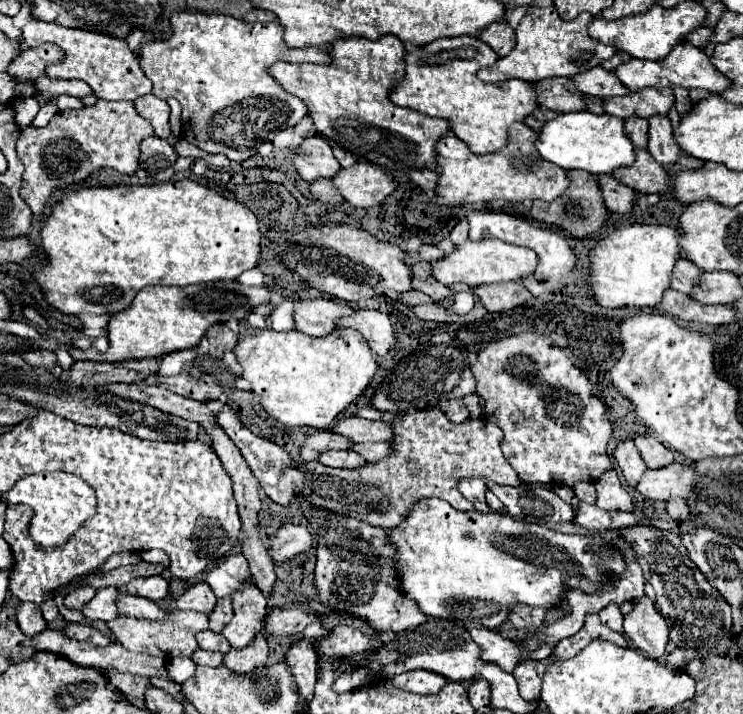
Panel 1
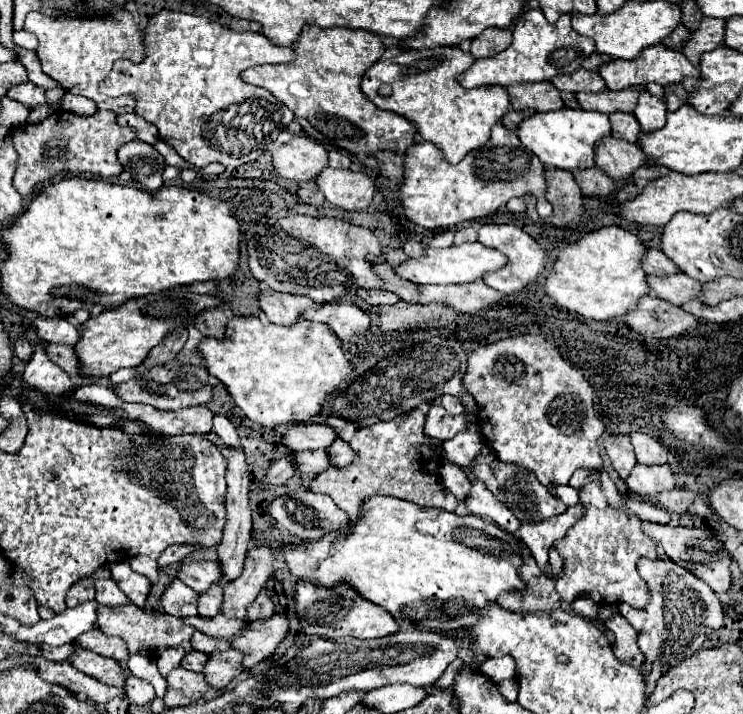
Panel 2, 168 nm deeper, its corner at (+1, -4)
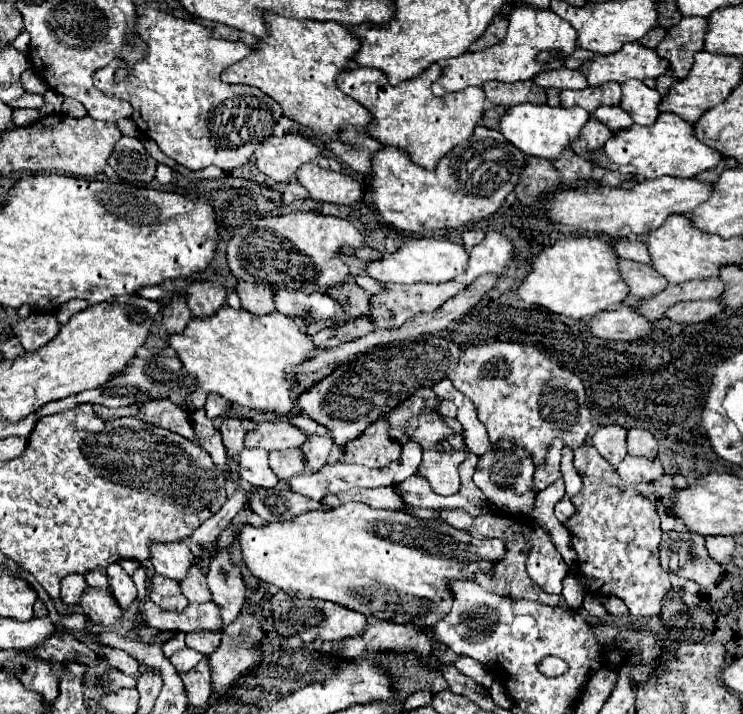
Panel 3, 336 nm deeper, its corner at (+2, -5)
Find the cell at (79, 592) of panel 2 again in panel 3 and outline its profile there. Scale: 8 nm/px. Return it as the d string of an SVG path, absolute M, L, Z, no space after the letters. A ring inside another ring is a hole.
M68 574L64 580L60 580L60 598L68 606L78 606L80 596L86 590L86 580L80 574Z

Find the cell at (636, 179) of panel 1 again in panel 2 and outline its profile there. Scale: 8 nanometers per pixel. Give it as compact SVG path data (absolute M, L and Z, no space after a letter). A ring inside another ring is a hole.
M607 137L601 143L597 143L595 165L611 179L629 179L639 167L647 163L649 161L639 149L639 145L615 137Z

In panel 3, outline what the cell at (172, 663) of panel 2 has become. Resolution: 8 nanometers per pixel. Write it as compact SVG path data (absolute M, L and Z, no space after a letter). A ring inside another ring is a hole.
M176 634L176 636L172 636L164 646L162 646L162 650L164 650L164 654L166 656L172 656L176 650L182 650L186 644L184 644L184 634Z

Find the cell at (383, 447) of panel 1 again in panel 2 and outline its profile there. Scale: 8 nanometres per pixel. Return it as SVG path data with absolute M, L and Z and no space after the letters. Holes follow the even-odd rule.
M335 439L335 443L329 447L329 453L337 467L345 467L353 461L353 449L343 439Z

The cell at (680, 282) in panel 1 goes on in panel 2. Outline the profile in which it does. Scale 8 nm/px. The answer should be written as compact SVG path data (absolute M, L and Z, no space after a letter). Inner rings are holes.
M649 249L645 259L643 259L643 267L649 275L657 275L657 277L665 277L665 275L673 275L673 273L681 273L679 267L659 249Z

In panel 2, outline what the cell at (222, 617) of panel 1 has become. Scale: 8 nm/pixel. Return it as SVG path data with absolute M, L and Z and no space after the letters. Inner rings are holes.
M213 585L205 595L199 597L199 615L201 617L213 617L221 611L223 603L223 589L221 585Z

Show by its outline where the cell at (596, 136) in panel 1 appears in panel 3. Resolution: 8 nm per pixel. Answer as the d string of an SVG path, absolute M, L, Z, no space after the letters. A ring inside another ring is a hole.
M516 104L510 106L502 118L498 130L504 134L504 138L520 148L528 156L538 156L538 158L558 158L572 140L578 138L580 128L586 124L588 112L584 108L564 108L564 106L548 106L548 104Z

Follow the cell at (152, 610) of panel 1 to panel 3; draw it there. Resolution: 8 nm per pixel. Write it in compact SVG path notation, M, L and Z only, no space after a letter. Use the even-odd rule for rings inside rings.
M94 568L92 572L88 572L88 576L84 576L86 582L90 586L96 588L108 588L108 576L106 576L106 568Z

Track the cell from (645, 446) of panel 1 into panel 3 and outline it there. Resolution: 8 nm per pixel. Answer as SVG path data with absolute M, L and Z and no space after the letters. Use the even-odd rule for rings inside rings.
M630 428L626 442L628 442L628 454L632 454L632 456L656 458L656 454L658 454L658 442L648 430Z

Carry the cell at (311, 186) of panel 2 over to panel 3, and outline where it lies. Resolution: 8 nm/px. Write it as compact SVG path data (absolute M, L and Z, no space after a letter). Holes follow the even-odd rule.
M298 182L286 184L284 190L282 190L282 202L284 204L290 204L292 200L304 200L304 198L308 198L308 192L304 192L304 190L306 188L300 188Z

